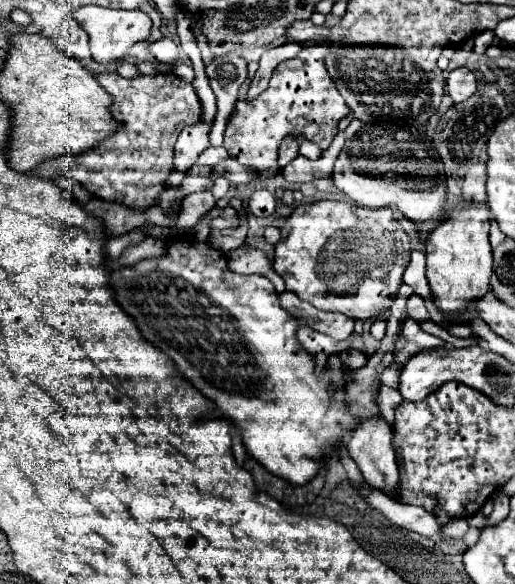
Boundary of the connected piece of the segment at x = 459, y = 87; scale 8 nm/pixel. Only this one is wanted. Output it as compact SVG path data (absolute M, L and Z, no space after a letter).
M457 67L447 75L447 91L455 103L469 99L477 89L477 79L469 67Z

